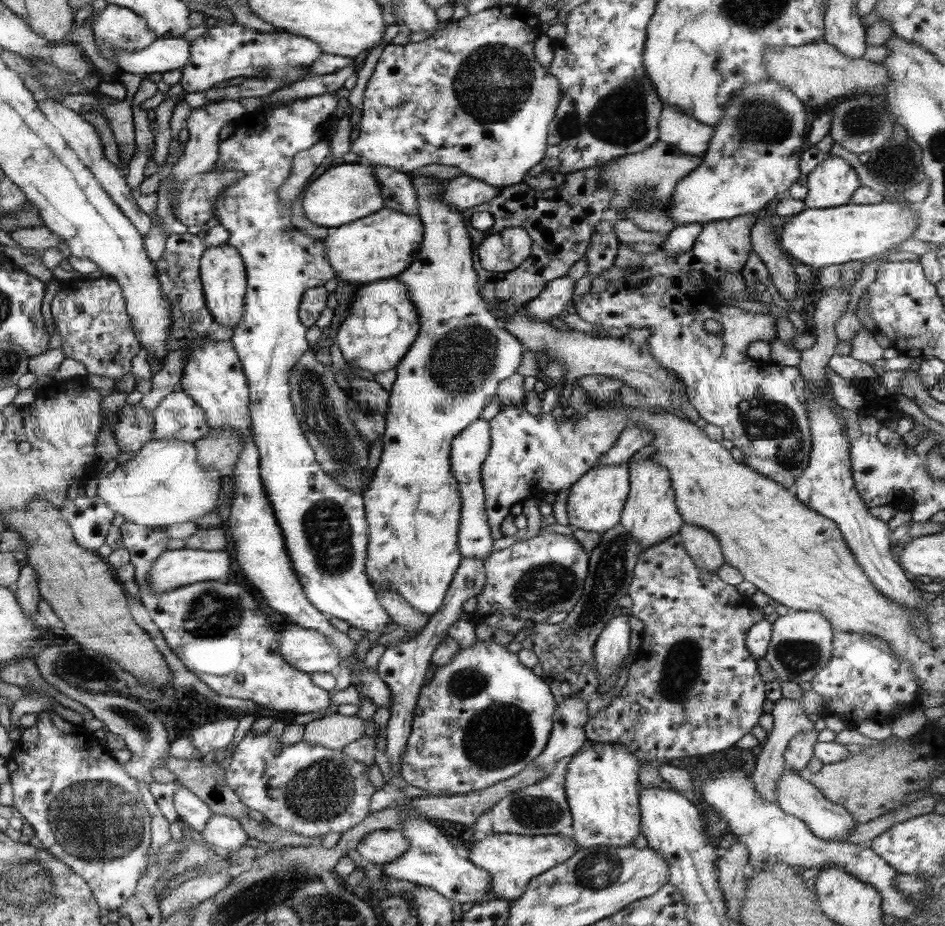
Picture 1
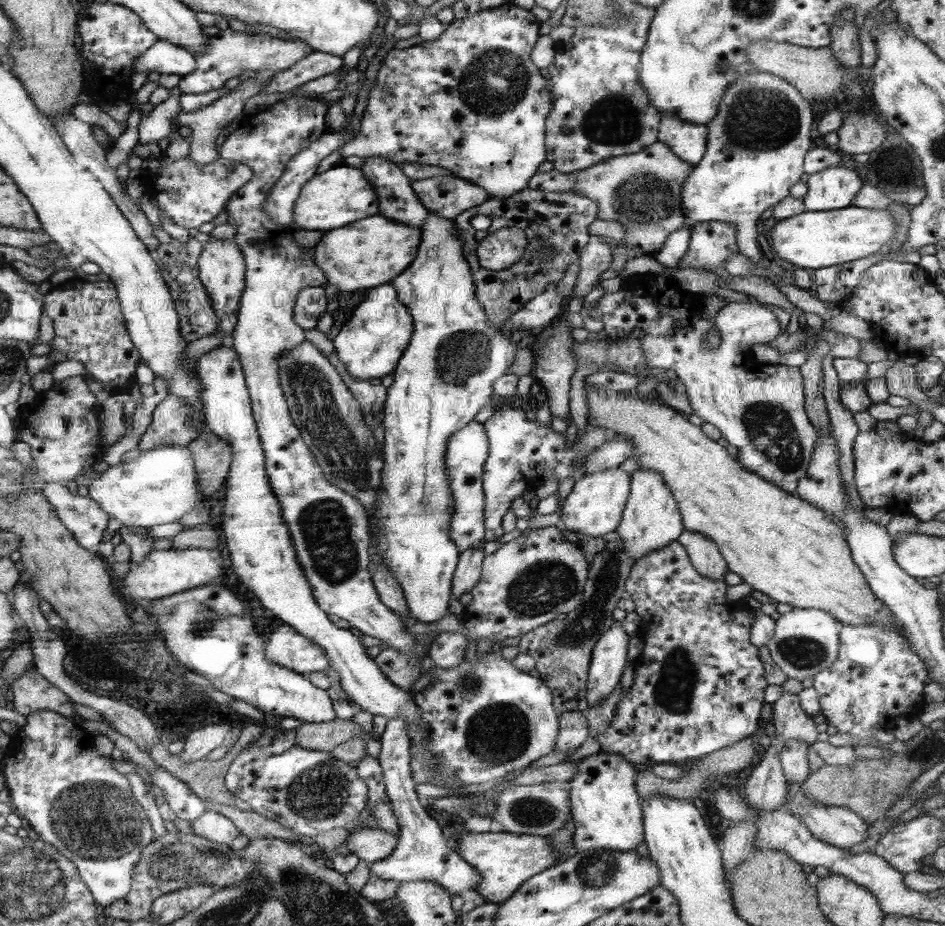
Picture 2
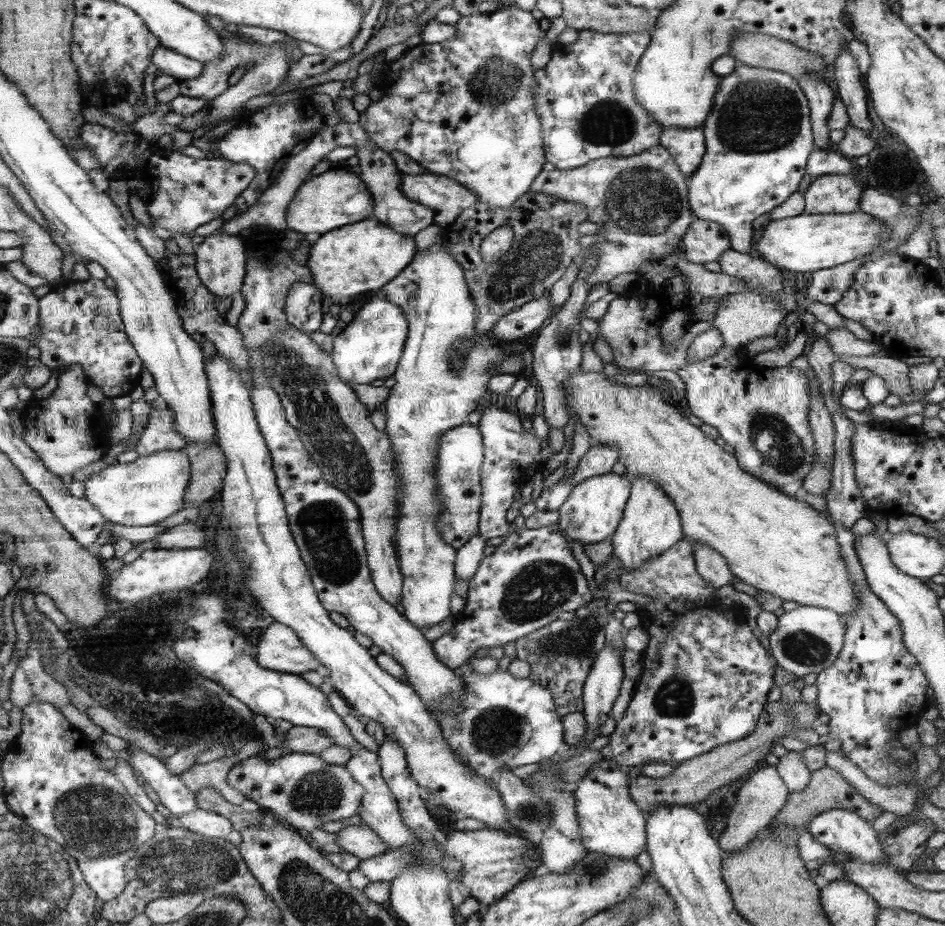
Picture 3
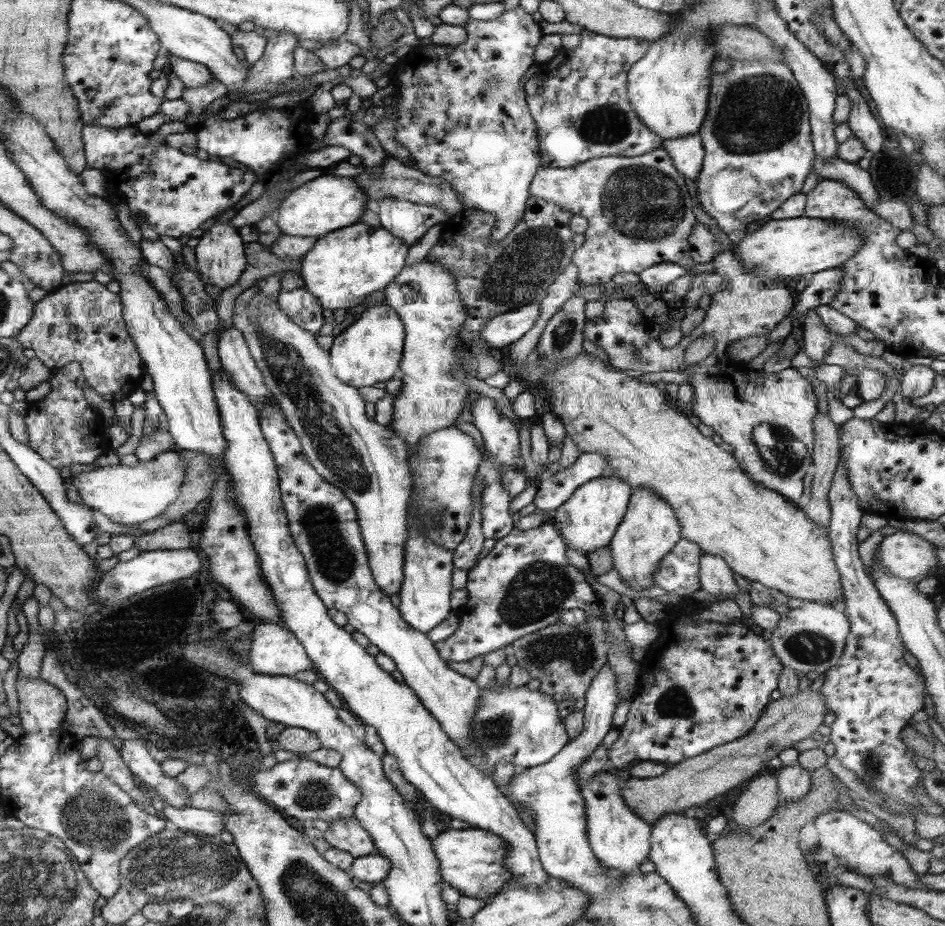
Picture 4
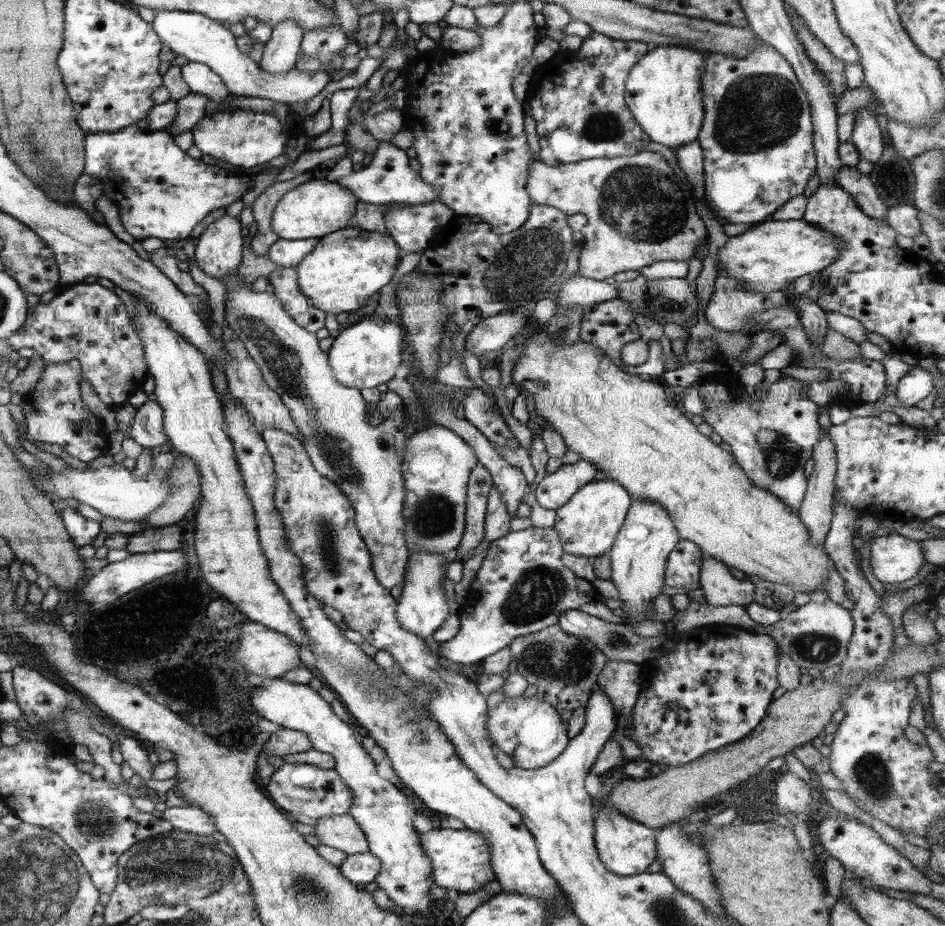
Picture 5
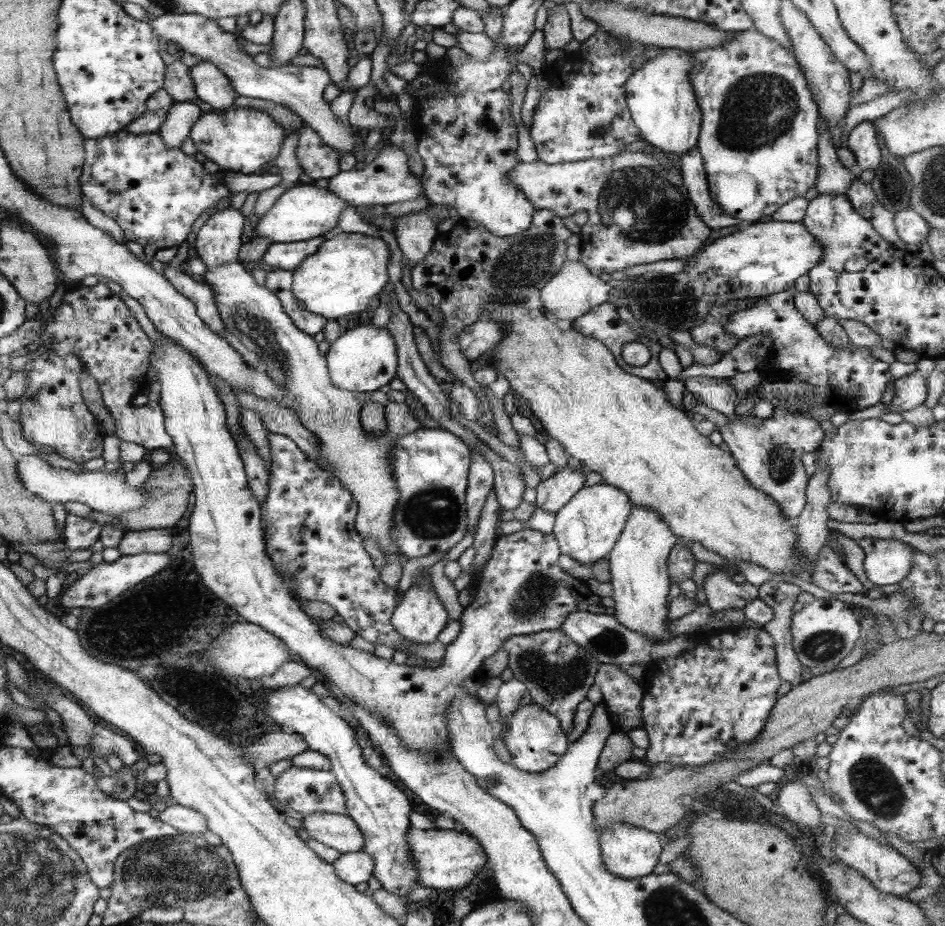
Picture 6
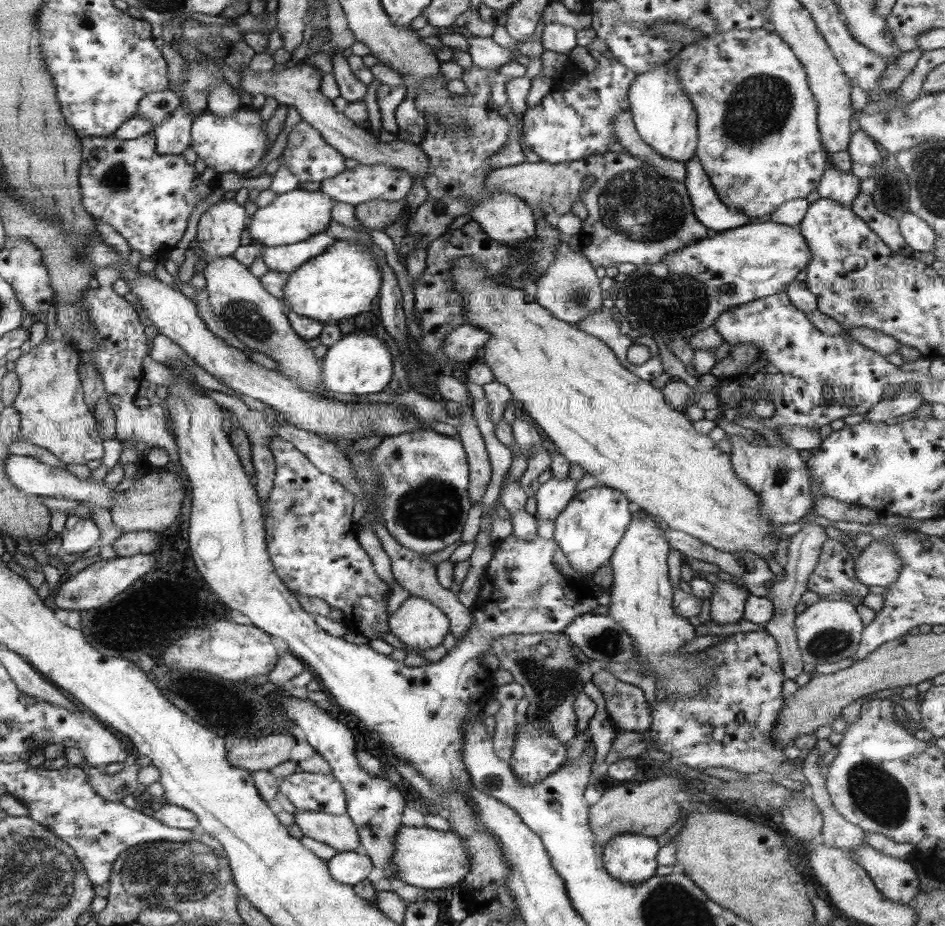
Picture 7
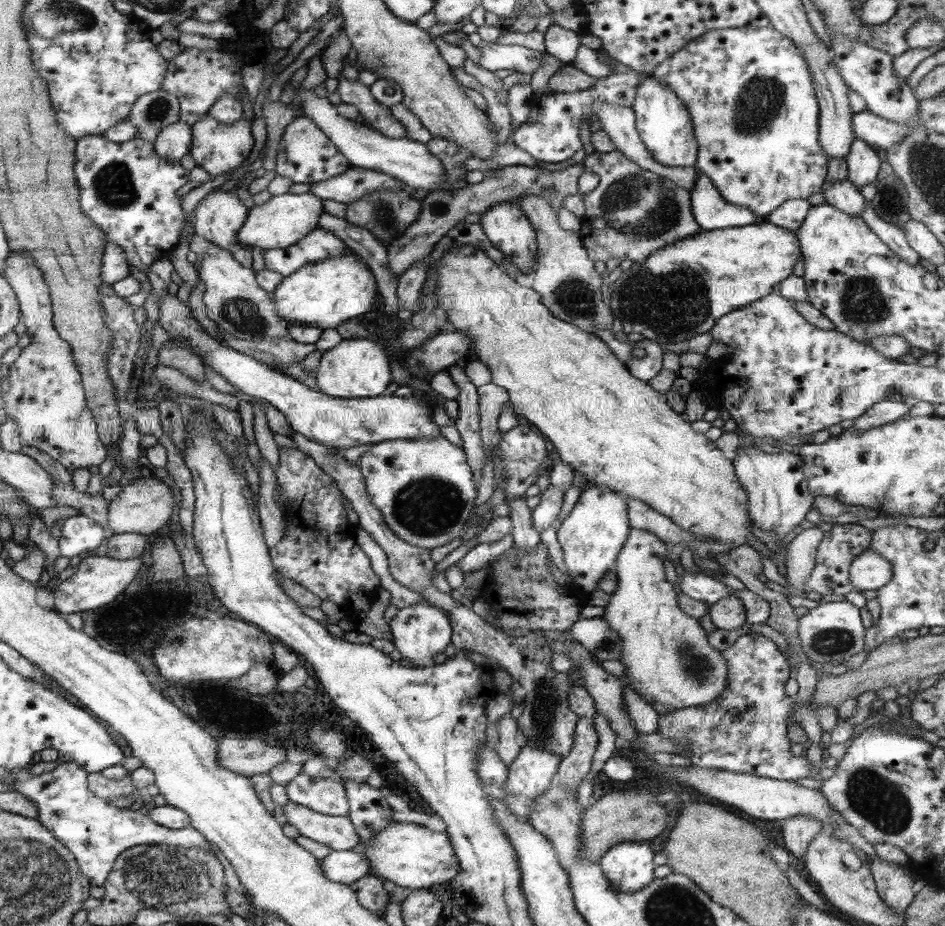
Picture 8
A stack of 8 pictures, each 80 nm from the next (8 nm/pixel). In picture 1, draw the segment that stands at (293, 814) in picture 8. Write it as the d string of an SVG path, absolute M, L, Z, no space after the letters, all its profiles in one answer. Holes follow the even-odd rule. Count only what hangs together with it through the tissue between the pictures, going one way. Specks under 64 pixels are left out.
M376 830L367 834L355 848L365 862L388 865L408 850L409 840L401 830Z

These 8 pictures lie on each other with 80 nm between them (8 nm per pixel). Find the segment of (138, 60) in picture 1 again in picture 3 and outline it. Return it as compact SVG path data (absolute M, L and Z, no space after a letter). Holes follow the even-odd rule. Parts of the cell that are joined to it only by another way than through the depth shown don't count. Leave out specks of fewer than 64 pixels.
M163 45L152 53L152 64L162 73L173 76L178 82L199 77L203 69L200 61L192 60Z

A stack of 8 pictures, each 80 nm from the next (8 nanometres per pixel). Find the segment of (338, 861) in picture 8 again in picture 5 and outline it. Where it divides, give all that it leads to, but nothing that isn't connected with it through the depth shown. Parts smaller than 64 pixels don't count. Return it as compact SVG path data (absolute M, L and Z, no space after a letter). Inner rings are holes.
M369 852L363 854L348 855L338 870L348 878L352 884L364 887L375 882L380 873L380 859Z

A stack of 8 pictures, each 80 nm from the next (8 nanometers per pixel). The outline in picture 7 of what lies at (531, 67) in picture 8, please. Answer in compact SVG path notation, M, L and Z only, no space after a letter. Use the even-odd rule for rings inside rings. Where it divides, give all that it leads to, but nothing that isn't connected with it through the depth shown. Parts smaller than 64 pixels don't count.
M466 35L466 40L469 46L467 52L470 54L473 64L480 68L499 69L512 59L517 61L516 56L520 46L517 46L517 51L516 49L510 51L510 49L498 45L491 37L480 38Z

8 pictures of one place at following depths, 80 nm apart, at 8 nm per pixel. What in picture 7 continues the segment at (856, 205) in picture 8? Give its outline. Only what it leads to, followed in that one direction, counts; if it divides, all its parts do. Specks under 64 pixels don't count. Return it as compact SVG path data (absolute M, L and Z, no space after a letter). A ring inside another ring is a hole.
M827 152L827 165L824 176L818 183L816 191L822 198L829 198L844 203L851 208L853 200L860 191L861 180L851 172L838 170L831 161L831 153Z

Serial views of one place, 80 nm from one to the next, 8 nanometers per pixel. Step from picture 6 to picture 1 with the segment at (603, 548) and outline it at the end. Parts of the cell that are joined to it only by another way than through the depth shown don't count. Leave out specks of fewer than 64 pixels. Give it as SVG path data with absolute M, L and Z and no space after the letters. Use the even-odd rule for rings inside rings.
M624 464L594 465L569 489L567 497L568 521L572 528L596 531L615 528L629 495L629 466Z

